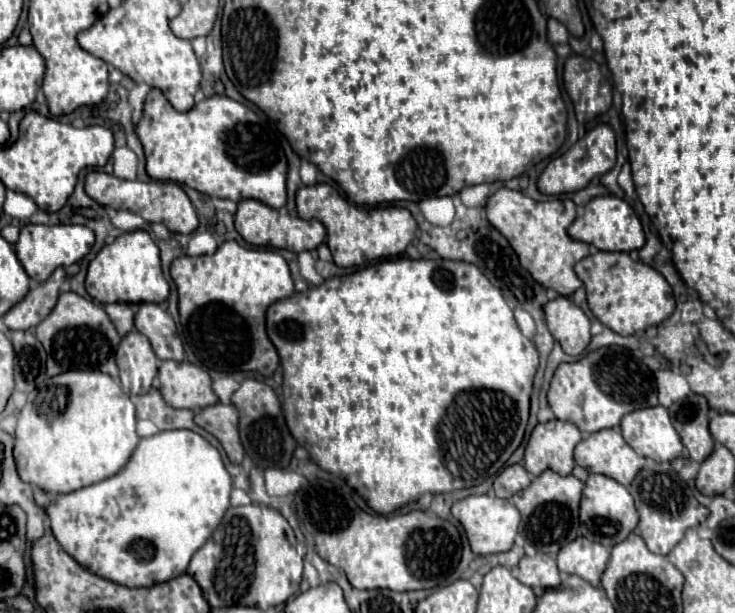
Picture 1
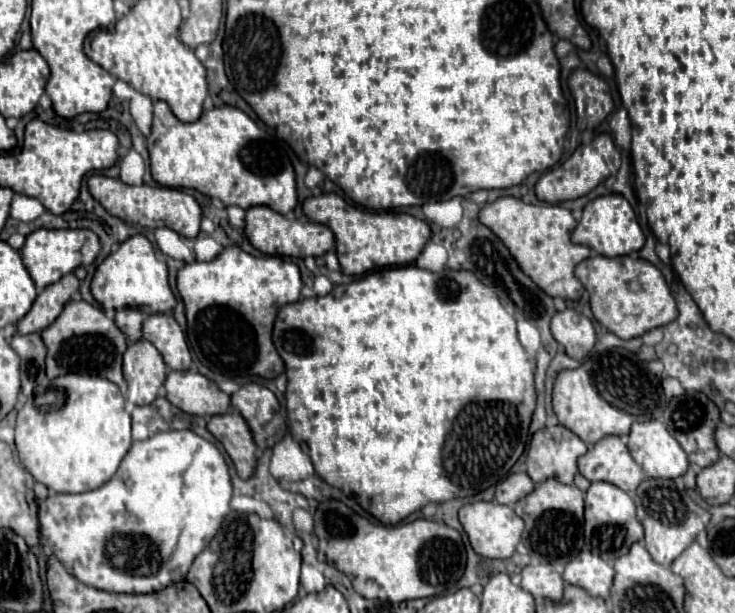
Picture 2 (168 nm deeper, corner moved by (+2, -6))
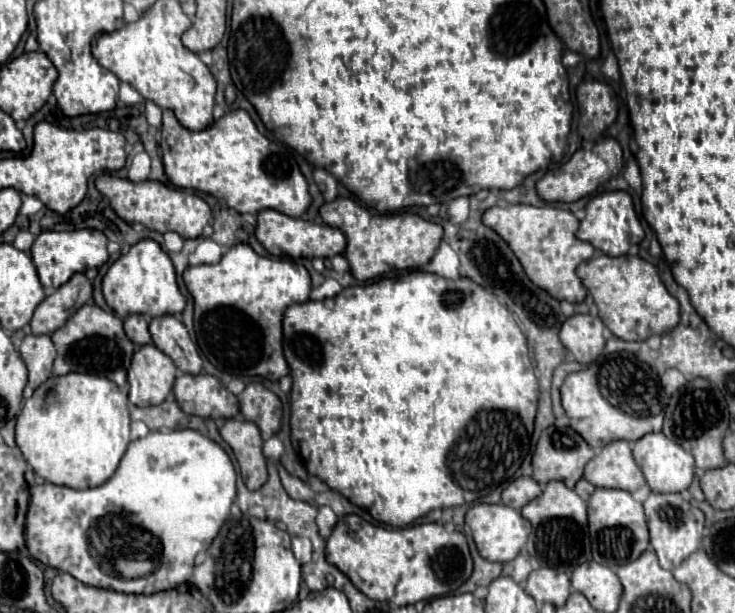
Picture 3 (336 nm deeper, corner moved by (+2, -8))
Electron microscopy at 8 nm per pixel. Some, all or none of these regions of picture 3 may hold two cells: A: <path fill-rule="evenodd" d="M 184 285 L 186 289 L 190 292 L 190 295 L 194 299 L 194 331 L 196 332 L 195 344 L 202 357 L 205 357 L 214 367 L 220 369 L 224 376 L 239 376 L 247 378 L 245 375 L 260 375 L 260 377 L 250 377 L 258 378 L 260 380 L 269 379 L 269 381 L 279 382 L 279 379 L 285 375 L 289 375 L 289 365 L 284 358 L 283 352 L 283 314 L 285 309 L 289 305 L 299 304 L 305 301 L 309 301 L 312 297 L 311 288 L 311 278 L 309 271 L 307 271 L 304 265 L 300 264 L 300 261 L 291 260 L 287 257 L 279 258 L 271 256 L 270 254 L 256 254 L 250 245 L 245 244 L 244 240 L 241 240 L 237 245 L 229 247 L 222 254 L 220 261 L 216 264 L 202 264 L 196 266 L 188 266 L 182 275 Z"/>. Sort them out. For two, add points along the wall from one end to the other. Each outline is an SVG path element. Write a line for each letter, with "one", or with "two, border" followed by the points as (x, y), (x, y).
A: one

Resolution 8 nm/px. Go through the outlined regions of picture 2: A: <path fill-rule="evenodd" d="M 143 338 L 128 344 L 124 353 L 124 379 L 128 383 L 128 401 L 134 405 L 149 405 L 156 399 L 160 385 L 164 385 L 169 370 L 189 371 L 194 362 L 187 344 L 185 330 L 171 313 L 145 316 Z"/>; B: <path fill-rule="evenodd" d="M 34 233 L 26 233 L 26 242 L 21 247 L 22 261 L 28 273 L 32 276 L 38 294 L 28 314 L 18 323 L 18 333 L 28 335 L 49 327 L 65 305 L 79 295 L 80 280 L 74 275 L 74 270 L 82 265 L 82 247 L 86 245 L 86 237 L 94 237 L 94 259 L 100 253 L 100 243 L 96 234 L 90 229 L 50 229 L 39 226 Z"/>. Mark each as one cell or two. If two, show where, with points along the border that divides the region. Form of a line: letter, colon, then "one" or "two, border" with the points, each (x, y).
A: two, border (142, 338), (148, 340), (161, 354), (163, 362), (169, 369)
B: two, border (73, 272), (67, 272), (38, 291)

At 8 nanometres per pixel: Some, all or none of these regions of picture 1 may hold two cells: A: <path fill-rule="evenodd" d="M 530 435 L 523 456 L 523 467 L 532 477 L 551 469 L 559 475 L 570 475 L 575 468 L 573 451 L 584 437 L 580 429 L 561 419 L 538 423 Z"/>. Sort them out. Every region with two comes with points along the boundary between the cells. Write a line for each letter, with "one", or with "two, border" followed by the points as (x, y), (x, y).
A: one

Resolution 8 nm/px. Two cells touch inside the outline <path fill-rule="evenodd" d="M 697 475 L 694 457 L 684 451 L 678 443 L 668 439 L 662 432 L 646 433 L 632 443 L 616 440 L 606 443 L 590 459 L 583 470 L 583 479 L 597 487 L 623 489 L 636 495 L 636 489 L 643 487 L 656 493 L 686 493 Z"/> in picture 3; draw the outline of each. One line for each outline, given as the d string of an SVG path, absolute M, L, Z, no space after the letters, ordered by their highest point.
M662 432L646 433L631 444L634 462L647 481L648 491L656 493L686 493L697 475L694 457Z
M616 440L606 443L590 459L583 470L583 479L597 487L623 489L636 495L636 489L646 489L647 481L634 462L631 442Z

